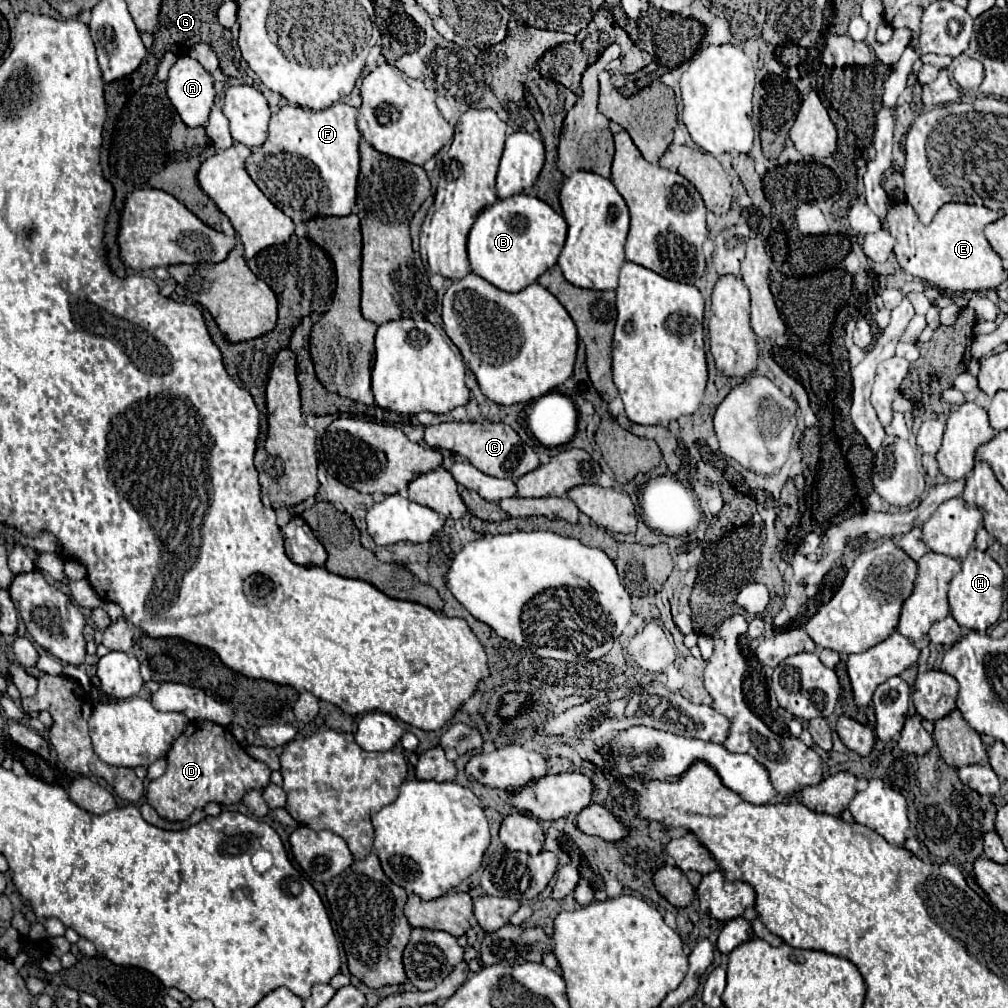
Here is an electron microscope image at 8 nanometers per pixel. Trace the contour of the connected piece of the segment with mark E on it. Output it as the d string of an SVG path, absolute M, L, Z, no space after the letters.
M895 201L889 205L883 229L897 239L895 255L899 265L909 275L921 277L945 291L983 291L997 289L1007 279L1001 257L991 249L989 241L983 235L983 227L993 223L997 217L997 211L983 205L945 203L933 221L929 225L923 225L907 201Z

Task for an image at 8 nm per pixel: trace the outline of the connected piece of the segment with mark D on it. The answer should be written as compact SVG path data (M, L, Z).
M191 721L171 743L165 759L165 773L147 785L147 801L161 817L169 821L183 821L195 809L203 809L211 801L219 805L239 803L247 791L269 785L271 769L247 755L233 733L217 723Z

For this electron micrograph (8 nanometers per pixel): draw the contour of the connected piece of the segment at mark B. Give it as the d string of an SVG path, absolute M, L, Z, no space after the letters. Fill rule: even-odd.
M525 193L499 199L483 209L469 233L469 261L475 275L483 277L501 291L517 293L535 283L549 267L557 263L567 237L565 219L545 201Z

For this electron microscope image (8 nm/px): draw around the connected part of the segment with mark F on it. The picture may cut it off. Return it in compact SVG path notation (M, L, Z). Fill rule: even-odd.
M335 103L327 109L313 111L299 105L285 105L279 113L271 115L269 137L247 159L247 171L257 187L271 199L271 203L289 215L295 223L309 221L323 215L349 215L355 211L357 180L359 177L359 139L357 109L347 103Z

